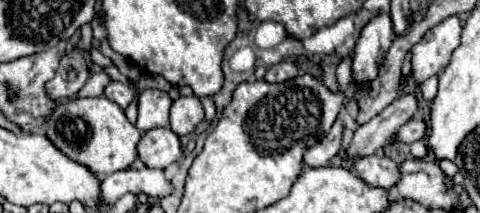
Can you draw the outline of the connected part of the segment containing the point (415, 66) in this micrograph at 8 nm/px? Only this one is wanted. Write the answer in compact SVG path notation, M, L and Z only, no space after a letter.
M448 16L412 48L412 76L416 82L424 82L432 74L444 70L452 52L460 46L462 24L458 16Z

